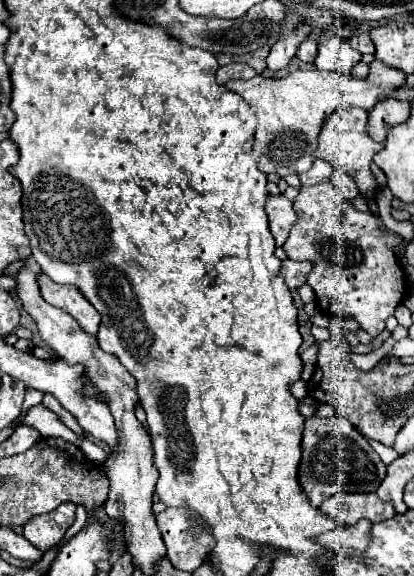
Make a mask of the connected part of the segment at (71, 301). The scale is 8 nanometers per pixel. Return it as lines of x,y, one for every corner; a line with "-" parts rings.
41,274
39,276
39,288
41,288
43,298
51,306
55,306
55,308
67,312
69,316
73,316
83,332
87,332
91,336
97,334
101,314
89,304
89,300
75,286
55,284
53,280
49,280
49,276

